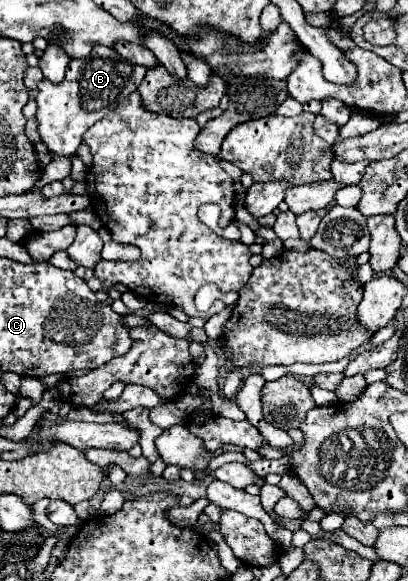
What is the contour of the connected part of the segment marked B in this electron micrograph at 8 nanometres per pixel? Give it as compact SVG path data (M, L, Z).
M96 44L94 52L88 58L70 60L62 84L42 80L42 84L38 84L38 96L36 96L38 104L36 120L40 138L50 150L50 154L72 156L82 144L84 132L100 118L104 118L110 110L114 110L126 96L130 96L142 82L144 74L146 68L122 60L122 56L114 52L114 48Z

